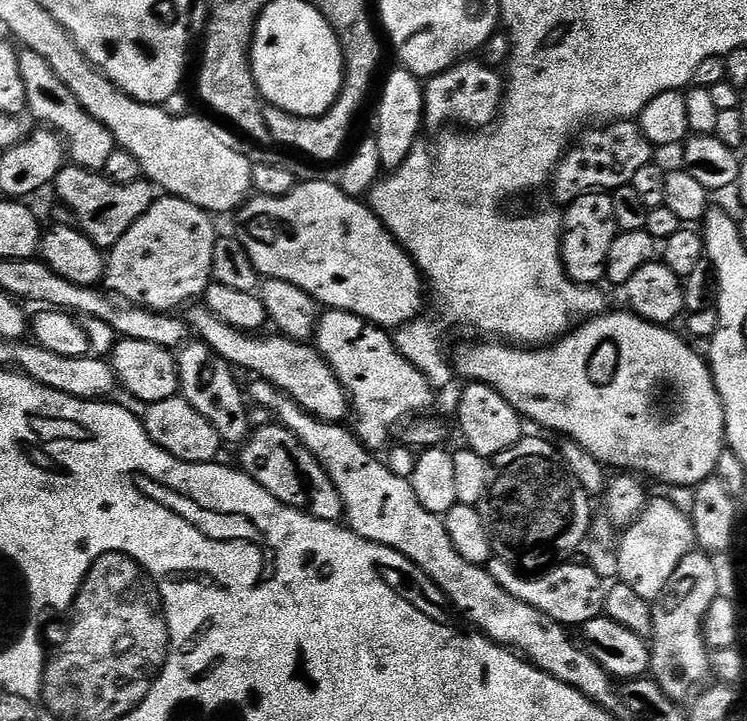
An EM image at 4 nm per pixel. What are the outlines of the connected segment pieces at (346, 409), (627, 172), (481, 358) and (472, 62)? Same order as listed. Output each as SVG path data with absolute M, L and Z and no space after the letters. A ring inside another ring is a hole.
M192 306L187 309L186 323L193 333L226 363L237 369L249 368L253 377L270 382L292 396L312 416L319 420L343 421L350 412L350 397L340 384L336 372L311 343L290 340L286 336L249 334L243 328L235 328L218 319L207 306ZM200 307L200 308L196 308ZM240 367L240 368L239 368Z
M617 120L607 126L592 126L565 151L550 177L552 196L561 206L574 203L587 192L613 193L618 188L631 185L634 174L642 166L653 163L654 149L642 134L639 123Z
M610 310L605 314L593 316L547 346L513 346L507 342L486 342L484 346L462 348L459 350L456 360L454 358L455 371L457 368L465 376L463 378L465 381L474 384L489 384L494 390L498 390L498 394L502 394L502 398L506 398L506 402L510 402L510 406L514 406L514 410L519 412L525 421L533 420L534 423L541 424L542 427L549 428L552 432L561 432L561 437L578 442L587 452L594 454L598 463L609 469L620 468L616 470L623 470L628 474L639 474L641 477L653 476L654 479L661 480L662 483L668 484L667 486L672 488L695 489L697 484L709 480L714 475L719 466L719 455L726 448L724 403L716 389L709 361L701 353L700 357L687 344L689 341L683 335L680 337L678 333L672 332L676 330L671 327L652 324L631 310L623 311L611 312Z
M465 58L442 74L427 77L424 84L424 124L432 128L456 124L452 126L483 130L496 123L505 95L505 77L495 67L489 67L476 58Z

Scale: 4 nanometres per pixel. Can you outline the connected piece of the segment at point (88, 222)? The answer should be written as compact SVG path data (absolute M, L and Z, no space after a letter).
M66 166L57 174L54 189L60 200L72 211L71 219L75 221L81 232L89 236L102 250L110 250L150 210L150 206L158 198L158 189L151 180L141 178L129 184L119 184L109 180L100 172L92 172L88 168Z

